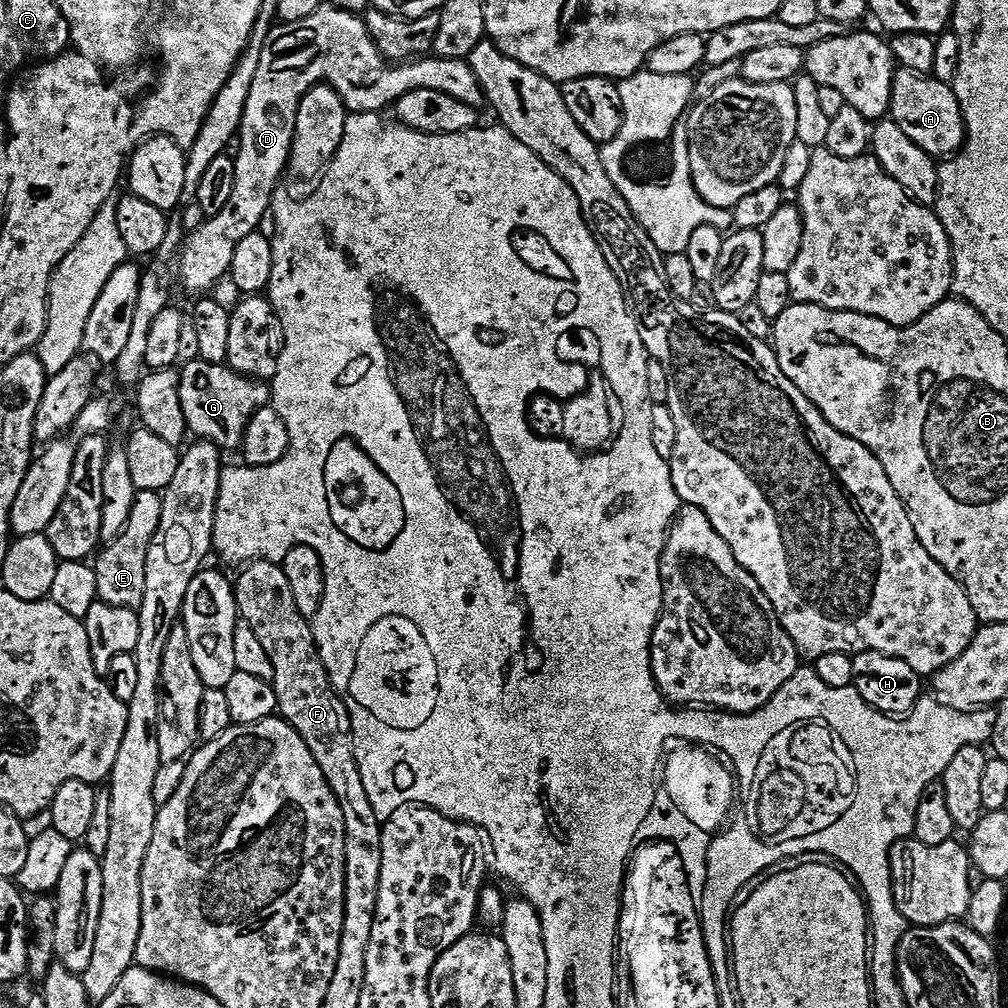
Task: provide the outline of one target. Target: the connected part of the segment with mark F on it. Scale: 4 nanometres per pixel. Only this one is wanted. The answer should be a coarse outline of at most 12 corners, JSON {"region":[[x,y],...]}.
{"region":[[279,563],[235,577],[279,715],[346,822],[346,880],[382,878],[350,714]]}

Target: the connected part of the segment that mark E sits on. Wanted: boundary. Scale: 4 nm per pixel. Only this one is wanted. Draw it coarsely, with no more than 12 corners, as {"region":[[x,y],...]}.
{"region":[[137,492],[95,557],[99,603],[140,609],[161,493]]}

